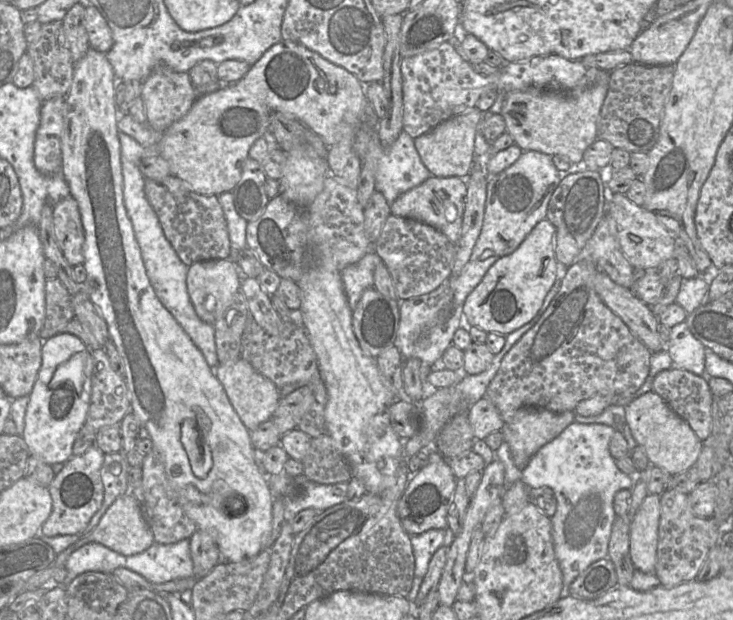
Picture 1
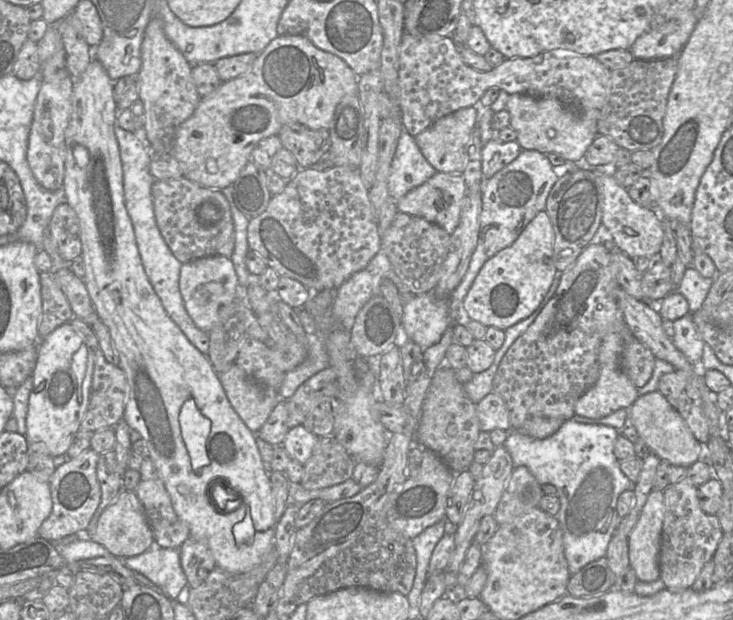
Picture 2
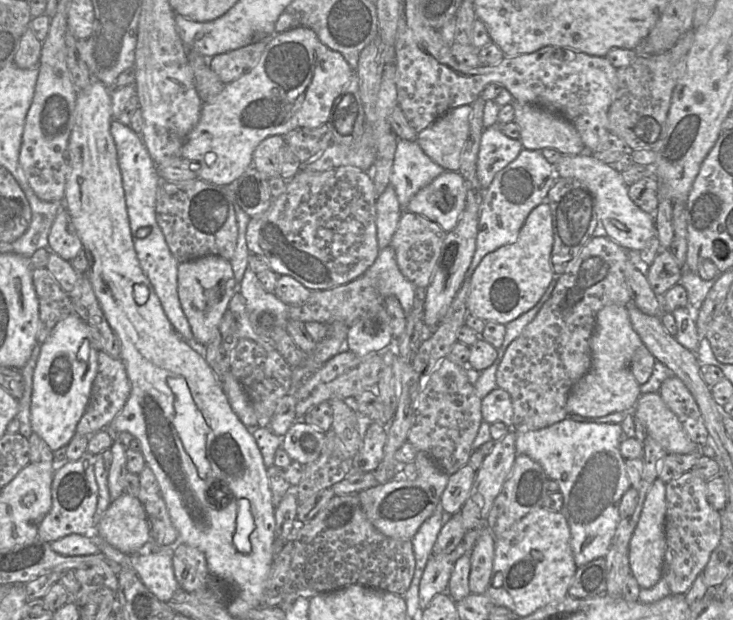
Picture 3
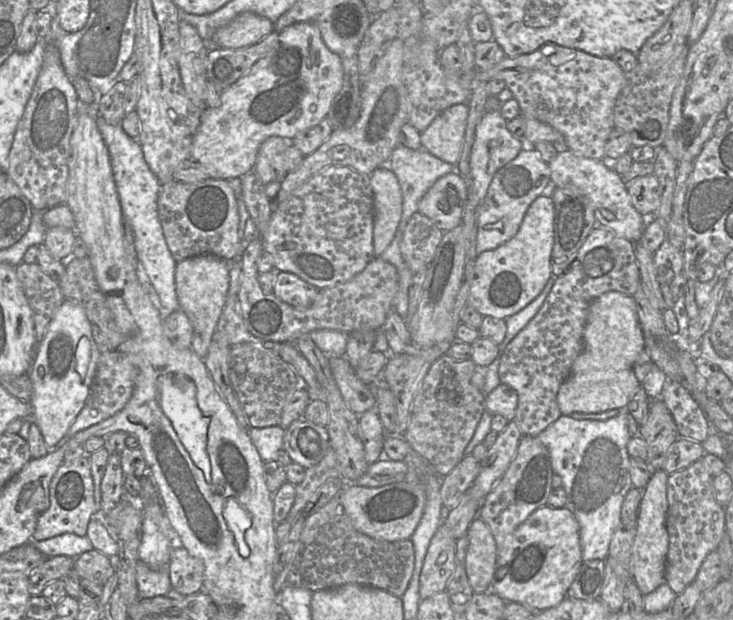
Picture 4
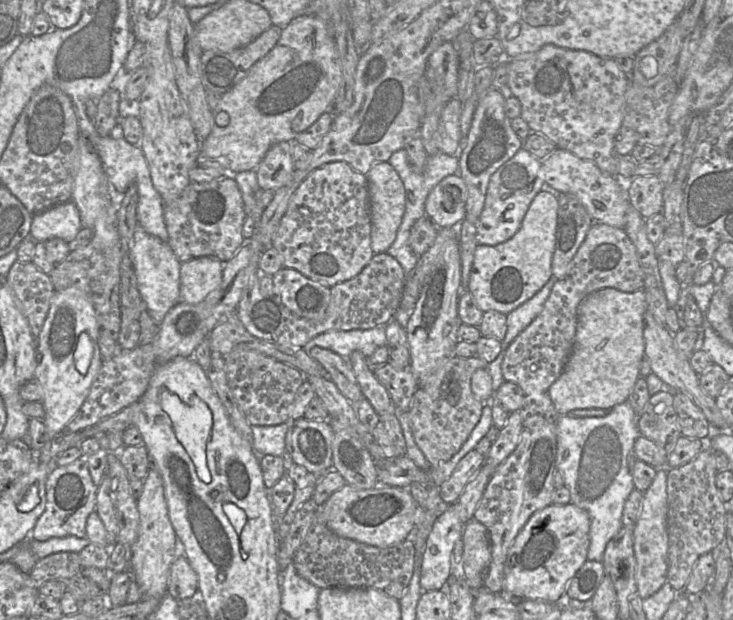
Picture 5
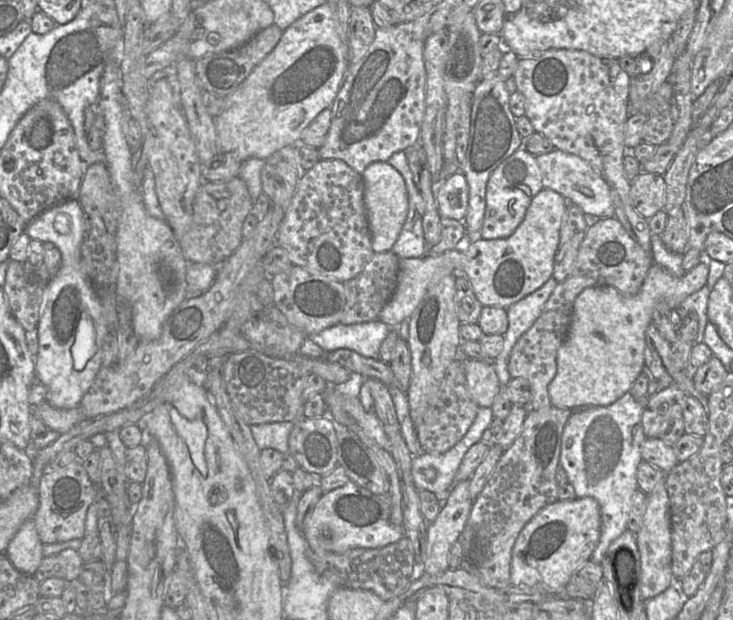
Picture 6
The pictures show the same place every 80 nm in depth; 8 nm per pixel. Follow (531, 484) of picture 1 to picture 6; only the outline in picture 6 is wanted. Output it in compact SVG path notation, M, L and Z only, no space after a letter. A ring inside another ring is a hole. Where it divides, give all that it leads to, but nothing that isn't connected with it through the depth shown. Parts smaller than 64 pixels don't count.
M625 393L608 406L587 407L573 412L562 433L560 466L574 487L577 498L593 497L600 506L601 535L590 561L601 564L610 544L627 530L632 498L639 489L637 468L643 460L641 446L646 436L642 427L643 402Z

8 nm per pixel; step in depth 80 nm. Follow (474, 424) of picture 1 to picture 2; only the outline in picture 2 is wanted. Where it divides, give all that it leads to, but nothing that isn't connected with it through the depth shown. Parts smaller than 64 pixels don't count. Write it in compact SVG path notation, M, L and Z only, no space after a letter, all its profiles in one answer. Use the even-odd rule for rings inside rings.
M493 391L477 403L480 430L490 432L494 429L511 431L509 410L503 398Z

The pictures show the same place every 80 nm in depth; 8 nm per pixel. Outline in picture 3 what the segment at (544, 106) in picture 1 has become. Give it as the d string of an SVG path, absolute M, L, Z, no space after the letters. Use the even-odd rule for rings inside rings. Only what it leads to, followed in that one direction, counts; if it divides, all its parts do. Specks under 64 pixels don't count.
M513 101L512 105L523 148L539 151L554 148L563 155L579 155L583 152L585 146L578 131L561 116L518 101Z

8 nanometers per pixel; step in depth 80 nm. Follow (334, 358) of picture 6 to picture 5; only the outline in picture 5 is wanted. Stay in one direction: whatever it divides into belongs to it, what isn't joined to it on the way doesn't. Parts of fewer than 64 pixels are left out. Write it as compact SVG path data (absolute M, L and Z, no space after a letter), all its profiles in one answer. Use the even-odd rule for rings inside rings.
M389 362L374 368L377 379L389 392L398 411L408 411L418 388L418 380L410 367L397 370Z

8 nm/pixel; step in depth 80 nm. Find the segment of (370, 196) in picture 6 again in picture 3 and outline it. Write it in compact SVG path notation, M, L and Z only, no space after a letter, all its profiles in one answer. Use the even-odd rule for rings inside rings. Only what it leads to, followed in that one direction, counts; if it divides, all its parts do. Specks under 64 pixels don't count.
M391 185L376 199L376 235L378 248L390 246L403 210Z

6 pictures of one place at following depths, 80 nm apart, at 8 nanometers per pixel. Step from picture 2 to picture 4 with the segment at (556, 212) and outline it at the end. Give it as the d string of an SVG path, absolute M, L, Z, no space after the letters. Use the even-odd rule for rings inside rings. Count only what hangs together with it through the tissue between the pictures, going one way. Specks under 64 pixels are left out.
M575 185L556 186L551 198L554 203L554 246L551 255L552 274L560 276L575 260L578 250L593 229L596 221L589 198Z

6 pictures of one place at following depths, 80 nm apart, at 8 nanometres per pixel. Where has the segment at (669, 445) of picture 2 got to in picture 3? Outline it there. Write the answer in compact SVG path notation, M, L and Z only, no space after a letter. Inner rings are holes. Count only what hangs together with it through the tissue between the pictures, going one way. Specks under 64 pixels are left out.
M659 392L640 395L632 411L667 453L690 454L700 446L690 440L681 422L665 404Z

